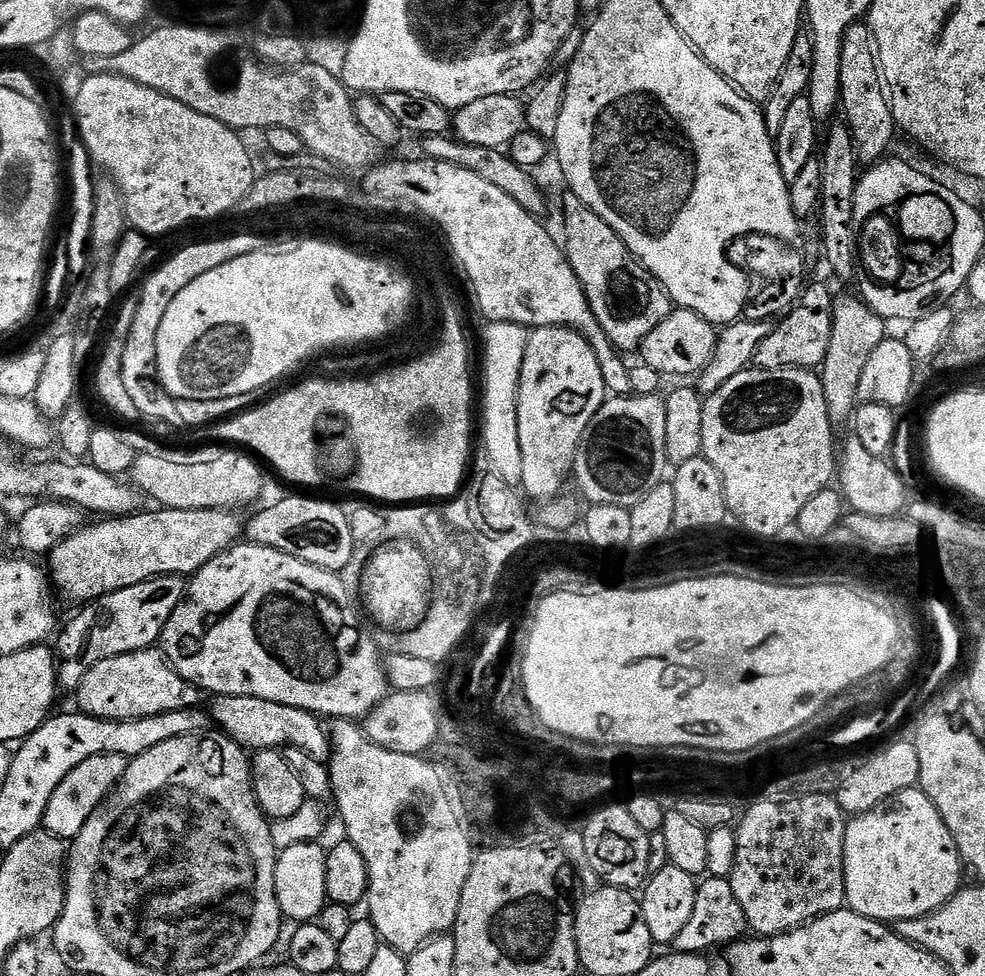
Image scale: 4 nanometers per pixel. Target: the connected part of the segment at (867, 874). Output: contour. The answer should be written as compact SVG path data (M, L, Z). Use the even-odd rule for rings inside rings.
M907 788L847 821L844 899L851 911L881 922L920 918L944 905L961 887L958 846L927 791Z

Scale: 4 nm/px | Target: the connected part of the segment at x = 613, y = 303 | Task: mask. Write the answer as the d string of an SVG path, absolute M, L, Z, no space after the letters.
M565 191L563 195L564 240L562 236L562 247L578 282L584 287L584 293L592 312L598 318L602 330L606 330L606 334L612 339L613 344L623 346L623 344L630 343L631 340L637 339L636 341L639 341L650 329L656 327L669 312L673 311L674 305L668 299L668 293L644 269L644 265L629 250L626 242L622 242L619 234L605 220L598 218L598 214L594 214L594 210L587 208L573 192Z

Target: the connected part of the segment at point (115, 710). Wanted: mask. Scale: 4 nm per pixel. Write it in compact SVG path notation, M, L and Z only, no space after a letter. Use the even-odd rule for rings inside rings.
M156 646L143 648L140 652L106 658L87 669L84 675L79 677L78 684L80 684L80 689L77 690L76 696L80 699L79 711L96 716L100 720L141 720L167 712L192 710L199 705L196 703L199 702L200 696L202 697L201 689L181 678L172 669L172 663L168 661L168 657Z

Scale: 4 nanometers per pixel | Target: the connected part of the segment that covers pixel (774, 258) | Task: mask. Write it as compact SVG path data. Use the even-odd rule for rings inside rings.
M752 233L740 236L728 248L728 257L732 264L747 272L751 277L761 281L758 292L753 291L744 307L743 317L747 321L761 323L764 318L779 317L795 307L803 295L804 262L801 256L787 248L781 241L767 233Z

